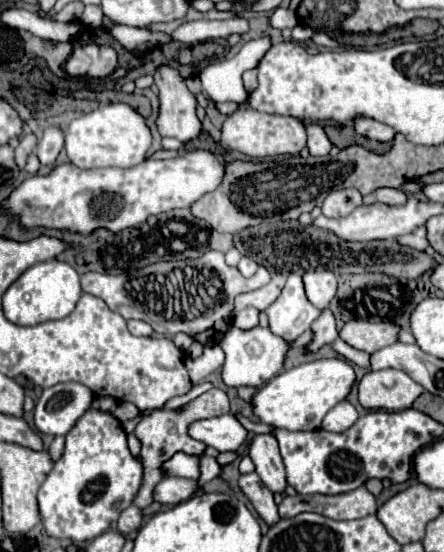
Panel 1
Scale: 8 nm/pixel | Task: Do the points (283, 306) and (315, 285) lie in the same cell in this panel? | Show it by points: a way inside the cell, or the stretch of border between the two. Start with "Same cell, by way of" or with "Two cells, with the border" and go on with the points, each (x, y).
Two cells, with the border (303, 276), (303, 284), (308, 301), (310, 301), (310, 303), (312, 303), (312, 305), (314, 305), (316, 309), (321, 310)

